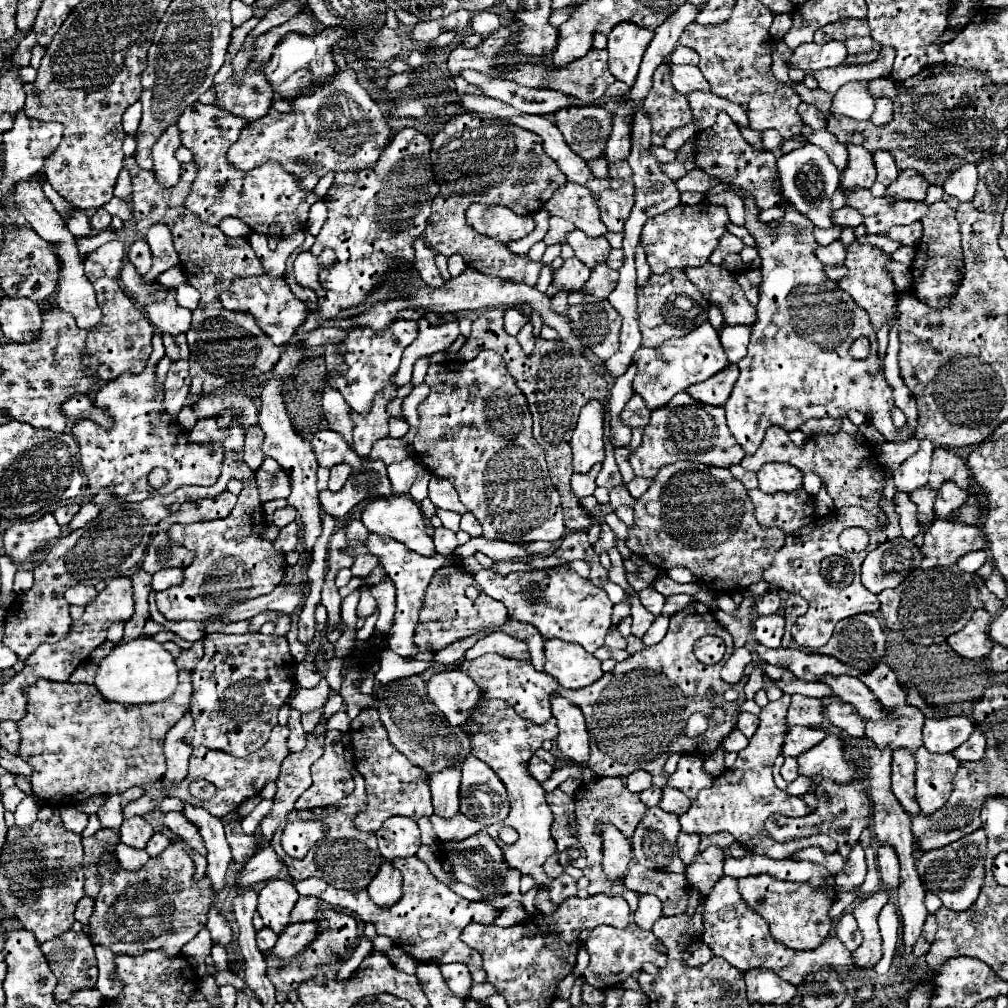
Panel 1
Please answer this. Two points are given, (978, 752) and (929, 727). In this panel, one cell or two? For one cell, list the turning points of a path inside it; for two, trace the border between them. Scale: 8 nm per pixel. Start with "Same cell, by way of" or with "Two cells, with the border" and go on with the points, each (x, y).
Two cells, with the border (951, 753), (954, 752), (959, 746), (962, 746), (971, 737), (971, 734), (975, 729), (975, 725)

